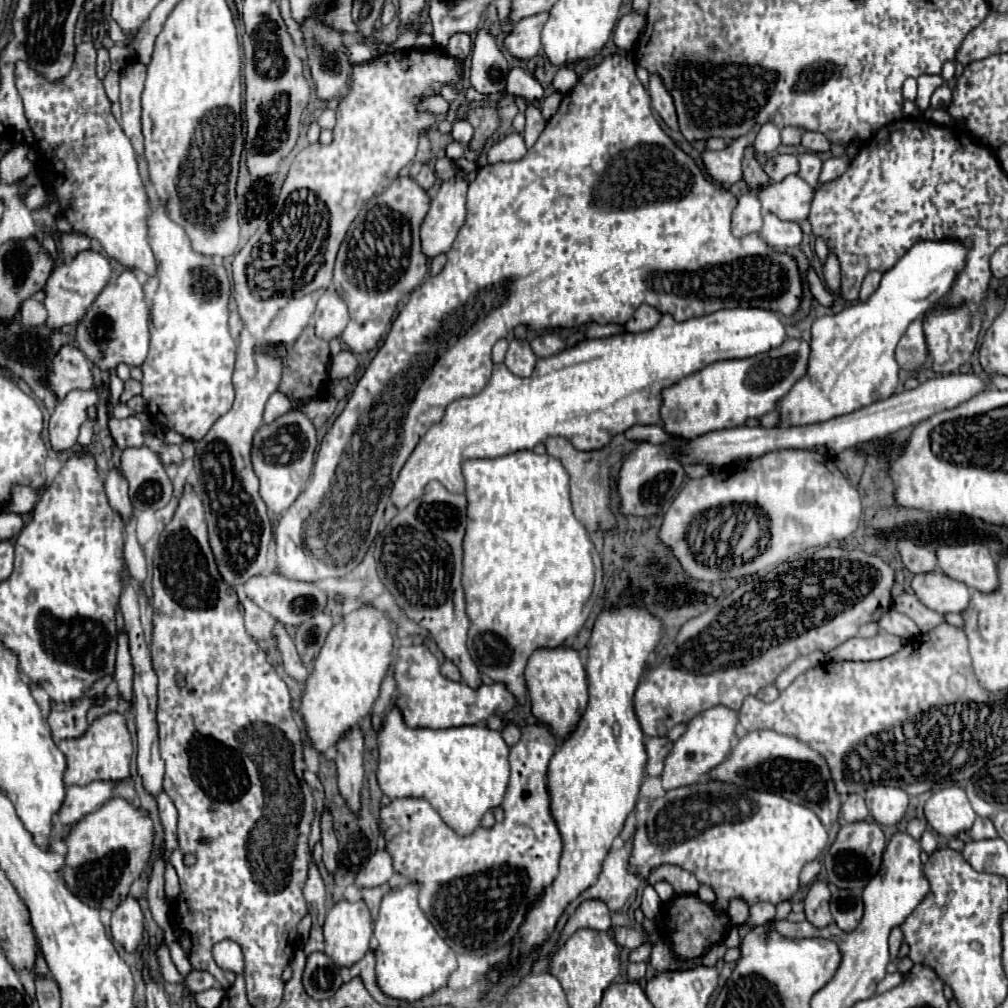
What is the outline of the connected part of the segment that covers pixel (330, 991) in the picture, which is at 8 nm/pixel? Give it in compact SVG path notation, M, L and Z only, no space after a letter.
M313 952L307 956L307 966L303 972L305 992L315 998L331 998L343 984L341 968L323 952Z

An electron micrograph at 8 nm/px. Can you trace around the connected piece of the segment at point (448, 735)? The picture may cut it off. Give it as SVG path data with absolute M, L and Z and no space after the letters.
M397 708L385 716L379 740L377 782L383 794L395 798L425 798L443 822L459 836L473 834L487 810L497 808L509 784L509 746L503 736L485 726L445 730L407 728Z

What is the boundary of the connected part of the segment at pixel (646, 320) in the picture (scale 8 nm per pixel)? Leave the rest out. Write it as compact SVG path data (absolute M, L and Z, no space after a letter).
M643 304L635 310L633 318L625 324L625 330L627 332L645 332L645 330L653 328L659 320L661 320L661 312L649 304Z

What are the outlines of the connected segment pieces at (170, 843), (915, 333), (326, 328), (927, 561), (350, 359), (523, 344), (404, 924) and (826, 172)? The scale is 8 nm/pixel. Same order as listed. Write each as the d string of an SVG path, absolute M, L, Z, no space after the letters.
M161 792L157 796L157 804L159 804L159 816L165 828L165 852L173 852L177 848L177 838L175 838L175 828L177 828L177 810L171 802L171 798Z
M914 320L909 324L905 336L899 340L895 350L895 360L905 370L917 370L927 360L925 340L923 340L923 320Z
M327 288L323 296L317 302L317 310L313 314L313 326L315 334L323 340L339 338L349 322L347 316L347 304L343 298L335 292L335 288Z
M899 540L897 544L901 560L905 564L905 568L911 574L929 574L929 572L937 572L937 556L935 552L929 552L927 548L915 546L909 540Z
M341 350L337 356L331 358L331 368L329 368L329 376L331 380L341 380L351 376L357 370L357 360L349 350Z
M511 340L505 362L503 362L509 368L509 372L513 372L515 376L527 378L527 376L531 376L535 362L537 362L537 358L527 340Z
M407 884L391 890L381 902L379 918L375 920L377 938L377 984L385 996L403 1002L417 1002L447 986L449 976L457 970L457 954L435 932L433 924L425 918L417 904L417 884Z
M839 156L839 158L829 158L823 162L823 170L821 170L821 182L829 182L837 176L841 176L849 166L849 156Z

